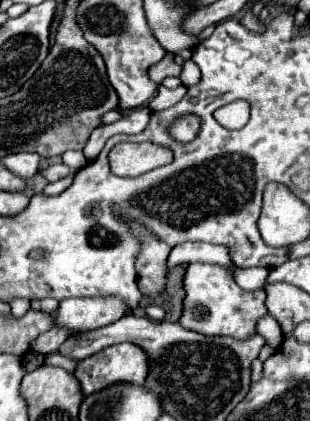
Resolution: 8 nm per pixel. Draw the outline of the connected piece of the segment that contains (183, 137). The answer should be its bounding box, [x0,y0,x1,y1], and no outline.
[168,114,202,144]

